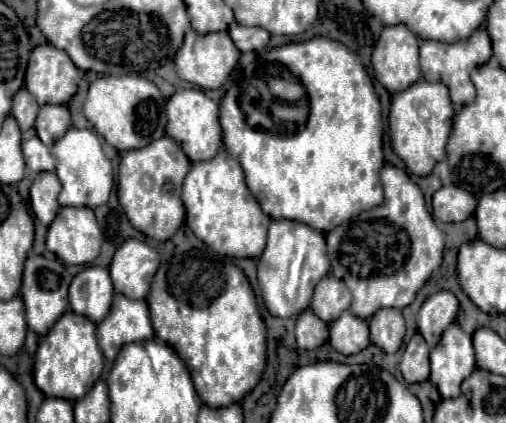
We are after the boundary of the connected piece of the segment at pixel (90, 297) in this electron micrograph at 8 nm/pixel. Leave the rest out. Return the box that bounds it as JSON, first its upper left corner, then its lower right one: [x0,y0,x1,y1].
[68,265,114,323]

